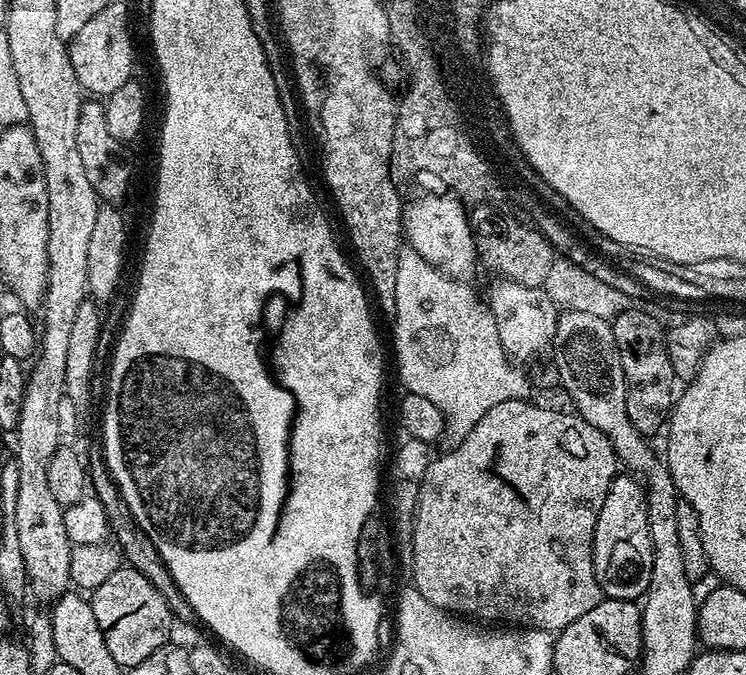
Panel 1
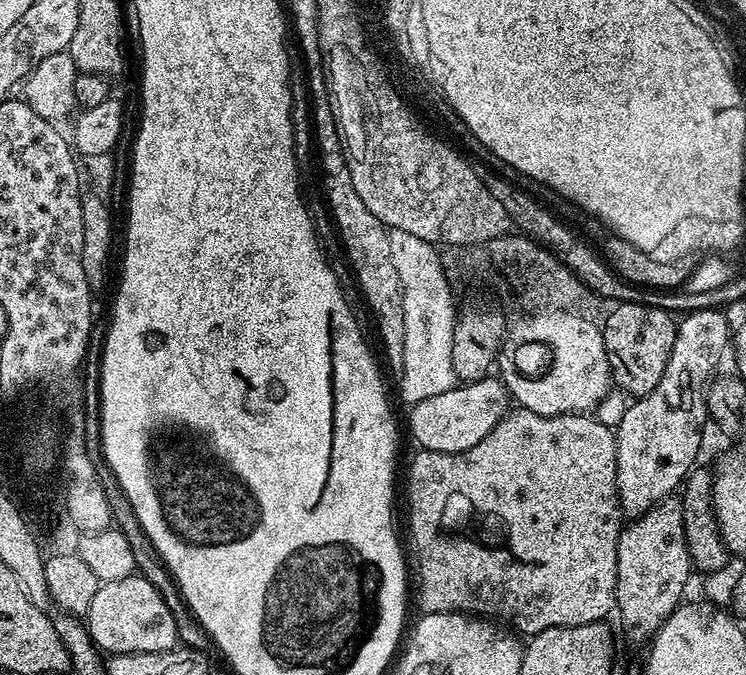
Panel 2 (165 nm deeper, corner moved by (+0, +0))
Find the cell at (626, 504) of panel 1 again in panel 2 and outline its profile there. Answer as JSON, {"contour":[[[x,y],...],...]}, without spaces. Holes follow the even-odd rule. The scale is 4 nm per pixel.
{"contour":[[[718,308],[689,312],[676,325],[676,341],[670,350],[662,382],[650,390],[650,394],[631,401],[632,405],[620,416],[620,425],[615,425],[616,453],[616,489],[620,495],[620,511],[625,517],[635,518],[650,510],[655,504],[667,500],[676,487],[685,483],[686,477],[693,471],[692,463],[700,452],[700,431],[704,423],[709,423],[708,386],[714,373],[720,367],[724,351],[730,348],[730,328],[725,313]]]}

